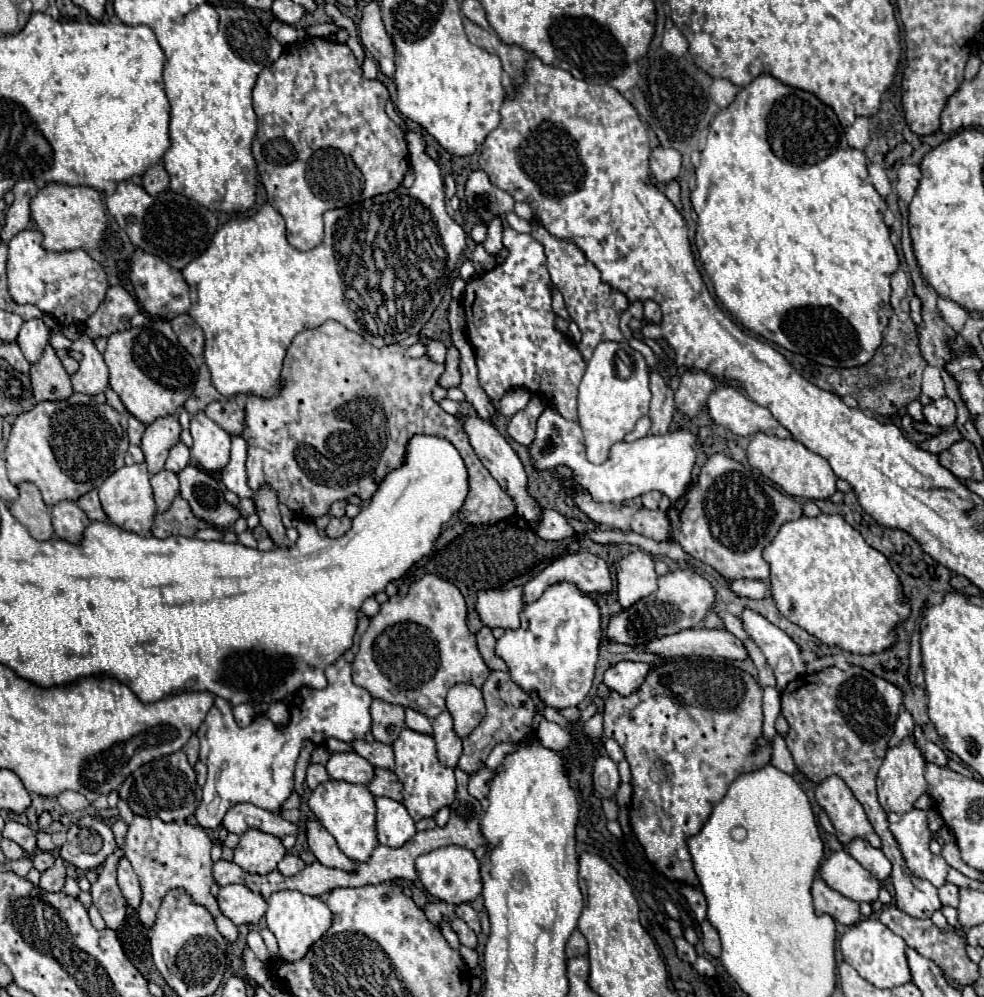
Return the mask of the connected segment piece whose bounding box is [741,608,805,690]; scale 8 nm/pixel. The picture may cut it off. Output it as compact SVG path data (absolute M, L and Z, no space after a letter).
M745 608L741 614L743 626L749 636L763 650L773 674L777 678L777 690L783 690L791 680L805 674L805 664L799 654L799 646L775 624L765 620L761 614Z

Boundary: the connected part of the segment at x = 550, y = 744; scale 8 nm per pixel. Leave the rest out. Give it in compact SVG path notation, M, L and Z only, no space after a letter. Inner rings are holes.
M541 720L539 730L537 730L537 738L539 738L541 746L545 746L553 752L561 752L571 742L571 736L565 728L561 728L555 722L547 722L547 720Z

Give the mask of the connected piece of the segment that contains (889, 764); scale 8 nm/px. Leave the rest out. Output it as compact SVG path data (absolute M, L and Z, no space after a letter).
M905 738L897 748L889 748L877 774L877 794L879 794L879 804L883 806L883 810L885 812L909 812L915 800L923 792L927 792L927 782L923 774L925 774L925 758L915 748L913 738Z

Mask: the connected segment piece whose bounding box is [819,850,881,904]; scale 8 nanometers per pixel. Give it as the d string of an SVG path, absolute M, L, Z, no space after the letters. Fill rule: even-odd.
M833 852L819 870L821 878L843 896L855 902L875 902L879 894L879 880L867 872L855 858L847 852Z

